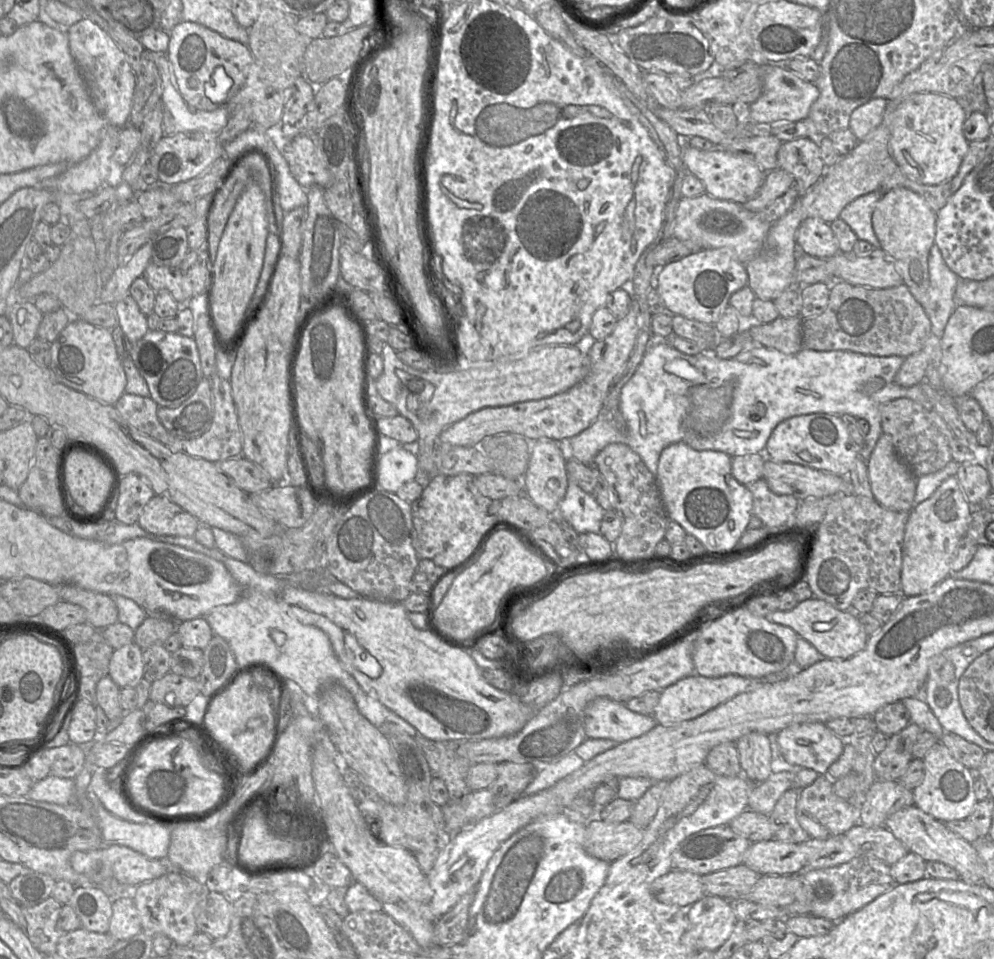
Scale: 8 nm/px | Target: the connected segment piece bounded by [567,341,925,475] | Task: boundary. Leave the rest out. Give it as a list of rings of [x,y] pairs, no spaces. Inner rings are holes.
[[[655,341],[654,343],[652,343],[649,349],[646,351],[640,365],[638,366],[633,376],[621,389],[620,411],[626,421],[626,431],[620,431],[605,416],[600,415],[587,429],[567,441],[567,453],[569,453],[569,457],[576,459],[583,464],[593,465],[595,456],[605,446],[611,443],[623,443],[628,445],[634,452],[636,452],[641,457],[649,471],[653,475],[656,475],[658,469],[658,461],[662,450],[673,443],[683,442],[696,451],[721,451],[726,453],[730,457],[756,453],[765,455],[765,447],[768,438],[770,437],[774,428],[780,422],[799,415],[806,415],[810,413],[827,413],[836,416],[850,414],[855,418],[864,419],[869,423],[870,431],[864,438],[864,443],[862,446],[860,446],[859,453],[859,456],[863,460],[868,462],[878,439],[883,433],[880,407],[888,402],[895,400],[894,398],[896,397],[906,396],[908,392],[917,392],[914,393],[917,397],[919,395],[925,396],[920,384],[905,388],[895,383],[895,375],[905,360],[905,358],[899,356],[878,357],[841,350],[815,351],[807,349],[805,347],[803,347],[796,354],[784,354],[776,349],[766,348],[760,345],[755,345],[753,348],[745,349],[741,351],[738,355],[730,359],[720,359],[715,355],[714,352],[715,350],[702,351],[700,354],[697,355],[687,355],[672,347],[668,341]],[[752,431],[758,432],[757,436],[754,438],[752,438]]]

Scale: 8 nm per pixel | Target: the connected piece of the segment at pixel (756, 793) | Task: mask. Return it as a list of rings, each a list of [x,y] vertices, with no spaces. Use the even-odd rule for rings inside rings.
[[[794,772],[772,773],[764,782],[753,784],[747,809],[768,816],[780,797],[787,790],[796,786],[797,776]]]

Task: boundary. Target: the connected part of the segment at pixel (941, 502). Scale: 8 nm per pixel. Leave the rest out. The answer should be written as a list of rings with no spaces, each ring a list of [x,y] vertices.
[[[956,475],[944,480],[930,498],[913,507],[903,541],[900,593],[903,597],[924,594],[951,575],[953,554],[967,533],[973,509]]]

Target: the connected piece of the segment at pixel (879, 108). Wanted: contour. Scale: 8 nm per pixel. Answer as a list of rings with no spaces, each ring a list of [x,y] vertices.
[[[876,98],[852,112],[849,129],[856,136],[858,141],[862,141],[881,124],[886,106],[887,99]]]

